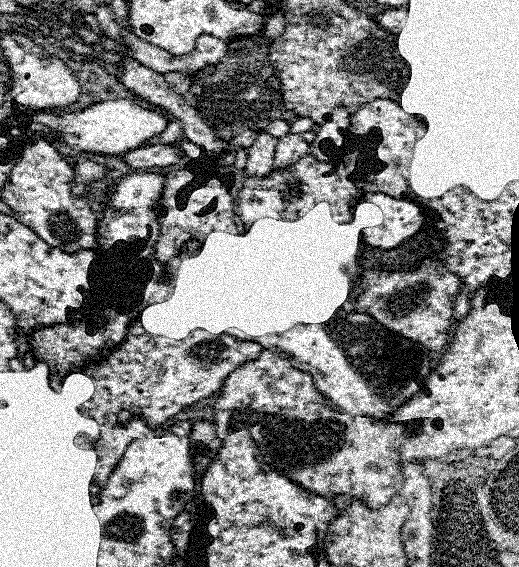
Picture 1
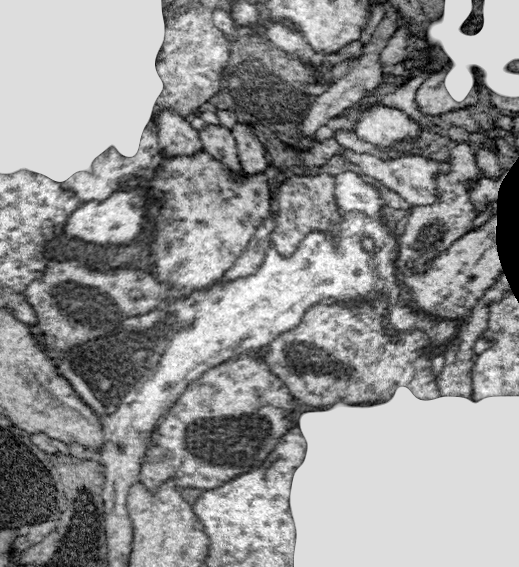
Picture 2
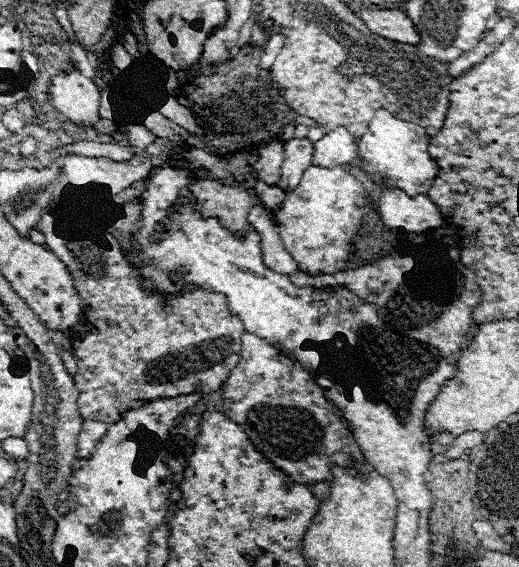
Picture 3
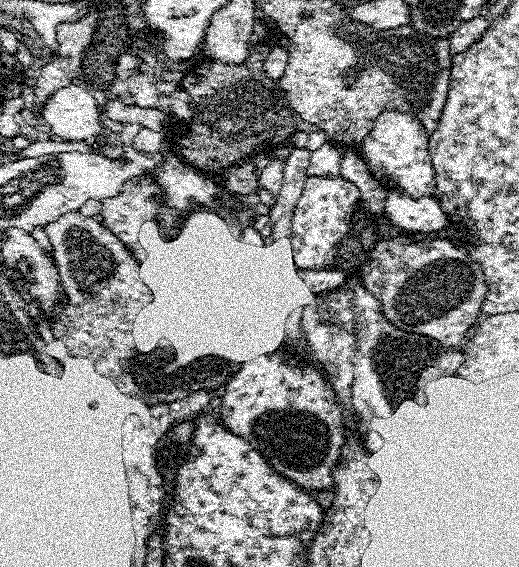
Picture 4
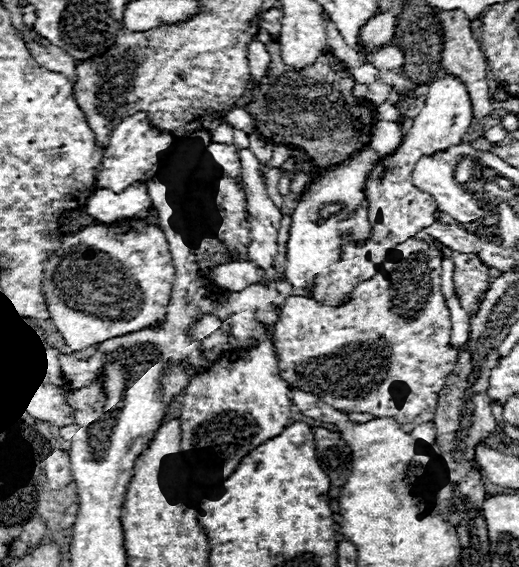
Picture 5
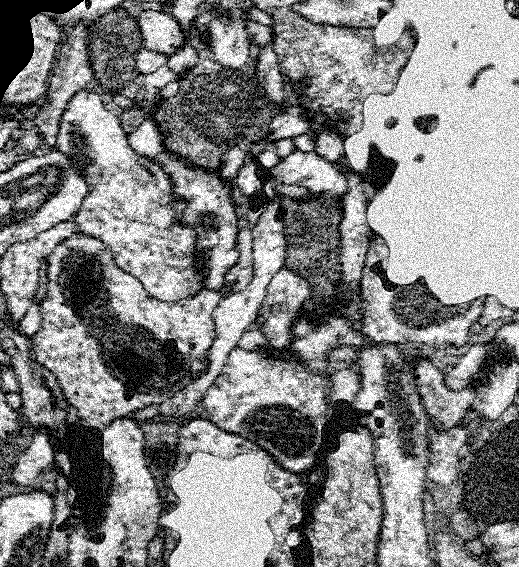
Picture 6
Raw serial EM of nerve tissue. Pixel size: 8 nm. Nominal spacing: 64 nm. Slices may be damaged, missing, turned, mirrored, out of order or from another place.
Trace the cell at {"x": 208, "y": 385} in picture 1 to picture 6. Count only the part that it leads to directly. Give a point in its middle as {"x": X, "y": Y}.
{"x": 110, "y": 346}

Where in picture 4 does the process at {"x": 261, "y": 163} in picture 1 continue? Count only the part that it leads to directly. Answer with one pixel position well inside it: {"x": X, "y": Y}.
{"x": 272, "y": 178}

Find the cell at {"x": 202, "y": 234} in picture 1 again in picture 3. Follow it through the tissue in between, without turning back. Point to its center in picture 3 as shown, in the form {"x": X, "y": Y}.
{"x": 214, "y": 200}

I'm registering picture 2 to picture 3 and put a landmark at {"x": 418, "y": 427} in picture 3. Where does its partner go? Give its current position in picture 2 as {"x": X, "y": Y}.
{"x": 98, "y": 430}

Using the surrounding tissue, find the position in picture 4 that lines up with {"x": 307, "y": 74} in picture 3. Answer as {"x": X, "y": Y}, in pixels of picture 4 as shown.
{"x": 314, "y": 80}

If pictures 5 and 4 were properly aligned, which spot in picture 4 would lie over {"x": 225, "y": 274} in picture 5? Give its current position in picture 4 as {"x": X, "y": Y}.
{"x": 319, "y": 280}

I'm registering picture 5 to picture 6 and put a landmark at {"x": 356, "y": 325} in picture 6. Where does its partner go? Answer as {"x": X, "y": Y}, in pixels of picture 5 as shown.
{"x": 179, "y": 315}

